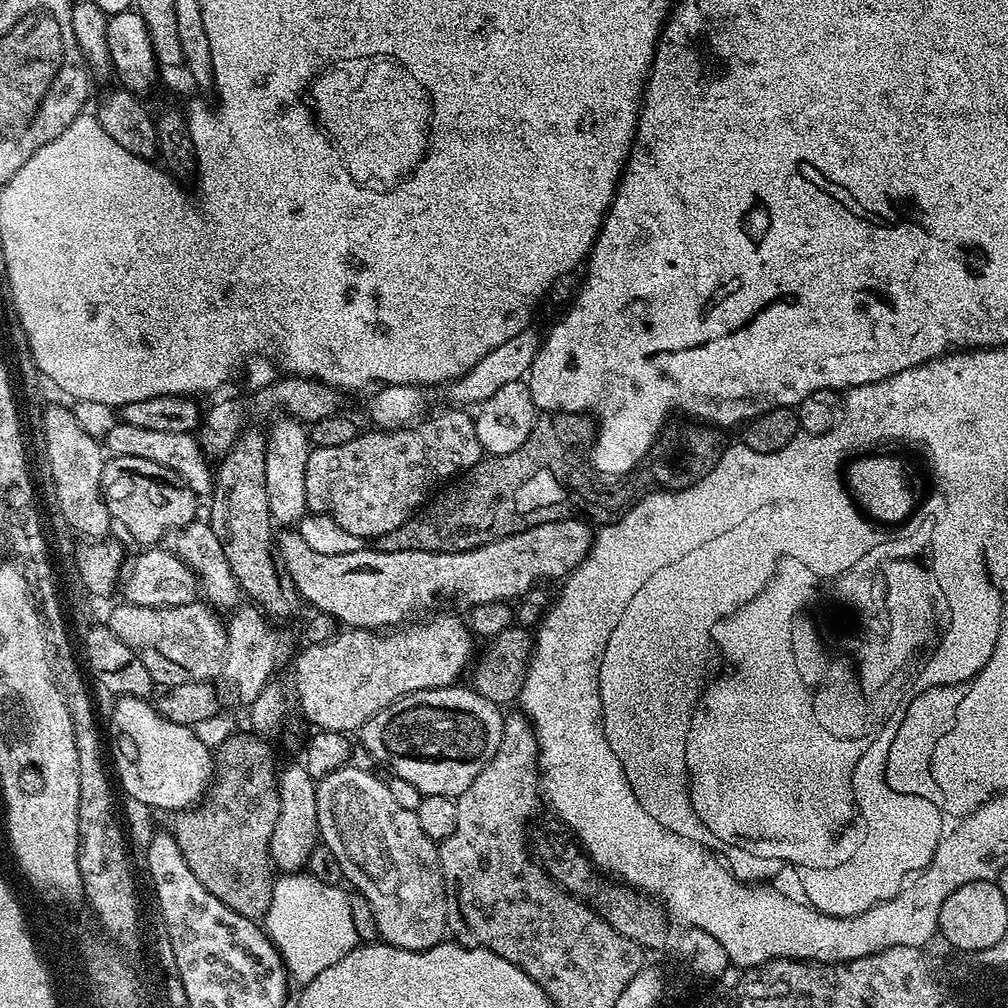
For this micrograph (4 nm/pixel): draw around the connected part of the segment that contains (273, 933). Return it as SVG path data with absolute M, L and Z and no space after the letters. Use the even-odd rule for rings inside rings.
M284 874L272 885L272 901L268 907L268 913L262 918L262 927L274 946L284 959L284 965L288 967L289 977L293 981L307 982L313 980L326 966L334 966L338 958L346 958L352 948L357 947L358 941L354 934L354 921L350 919L349 893L343 892L343 887L318 882L310 874Z

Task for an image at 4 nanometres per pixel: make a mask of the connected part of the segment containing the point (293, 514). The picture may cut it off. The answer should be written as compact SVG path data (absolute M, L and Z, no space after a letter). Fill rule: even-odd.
M283 418L272 429L267 429L266 439L266 498L273 521L280 526L292 526L308 512L306 502L306 462L313 445L309 441L309 429L299 420Z

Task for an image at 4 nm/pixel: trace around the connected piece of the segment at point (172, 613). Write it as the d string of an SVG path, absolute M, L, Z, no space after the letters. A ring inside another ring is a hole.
M120 602L108 612L106 625L141 659L160 686L212 682L223 673L228 630L221 613L204 602L173 608L151 608Z

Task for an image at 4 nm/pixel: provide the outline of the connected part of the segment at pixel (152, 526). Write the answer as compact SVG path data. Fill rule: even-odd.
M112 456L105 459L102 470L102 494L108 512L117 525L121 524L140 546L156 546L168 533L185 528L197 519L198 497L184 484L184 479L174 470L147 458L122 458Z

